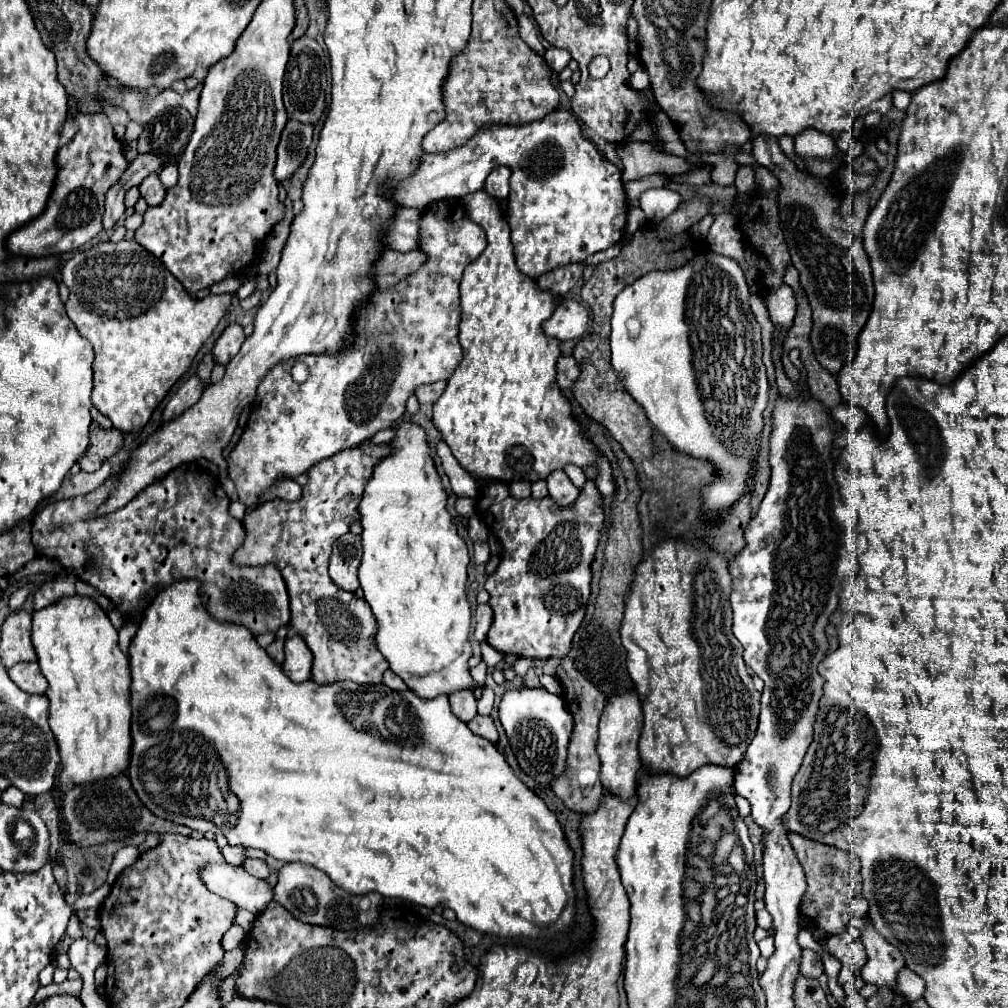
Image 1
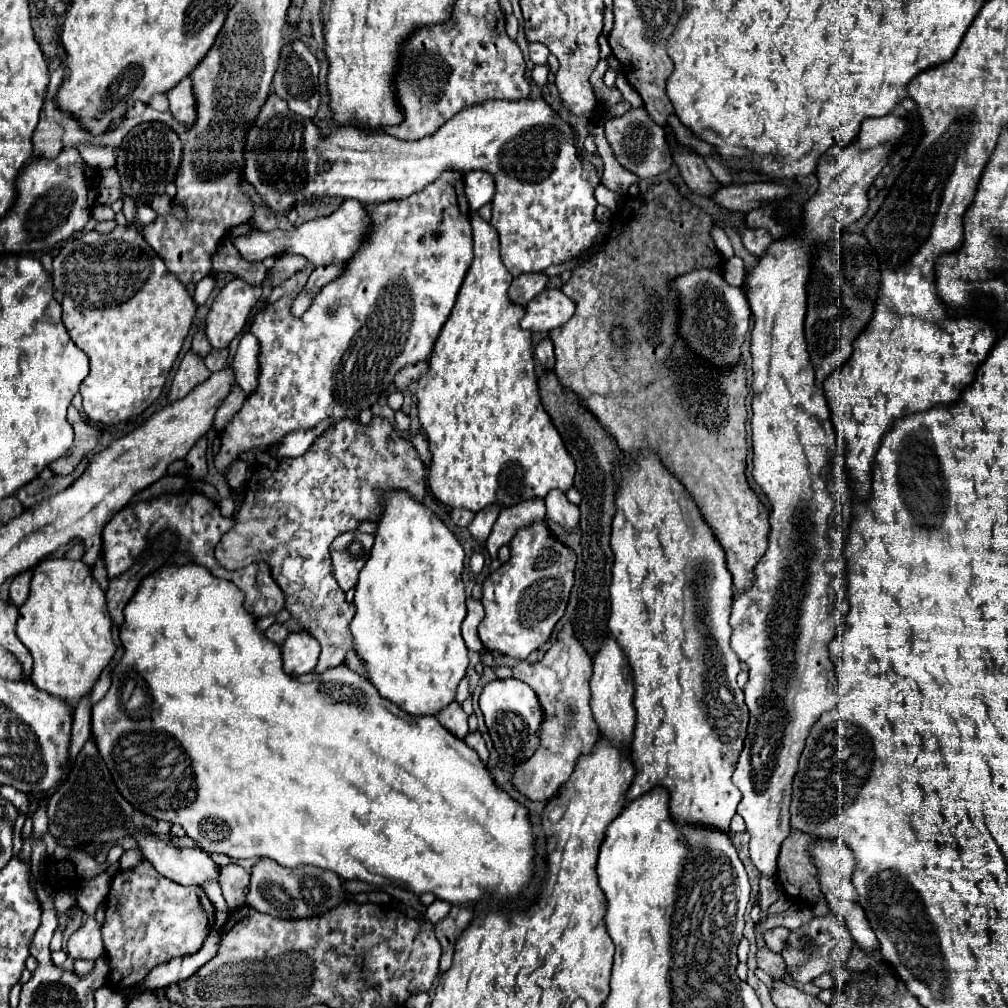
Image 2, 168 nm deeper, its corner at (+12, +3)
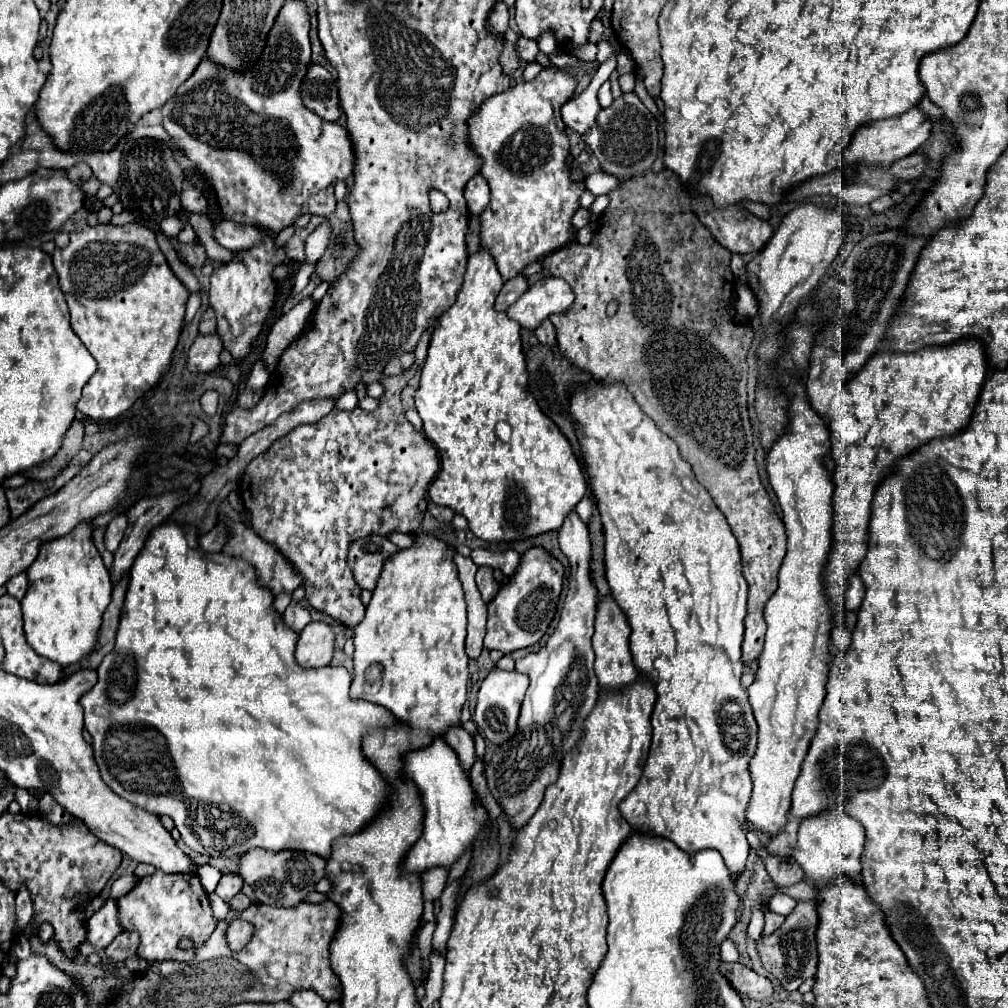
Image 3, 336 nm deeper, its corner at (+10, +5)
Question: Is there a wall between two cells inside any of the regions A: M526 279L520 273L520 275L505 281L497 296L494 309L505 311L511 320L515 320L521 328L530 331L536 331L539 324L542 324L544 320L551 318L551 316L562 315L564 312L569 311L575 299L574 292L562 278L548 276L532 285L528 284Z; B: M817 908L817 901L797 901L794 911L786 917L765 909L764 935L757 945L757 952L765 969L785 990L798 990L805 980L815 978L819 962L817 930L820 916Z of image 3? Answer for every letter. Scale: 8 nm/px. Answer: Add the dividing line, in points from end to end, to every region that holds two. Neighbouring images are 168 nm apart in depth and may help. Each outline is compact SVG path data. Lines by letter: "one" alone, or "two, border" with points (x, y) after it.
A: two, border (531, 285), (518, 298), (505, 311)
B: two, border (785, 917), (776, 931), (769, 935), (764, 935)

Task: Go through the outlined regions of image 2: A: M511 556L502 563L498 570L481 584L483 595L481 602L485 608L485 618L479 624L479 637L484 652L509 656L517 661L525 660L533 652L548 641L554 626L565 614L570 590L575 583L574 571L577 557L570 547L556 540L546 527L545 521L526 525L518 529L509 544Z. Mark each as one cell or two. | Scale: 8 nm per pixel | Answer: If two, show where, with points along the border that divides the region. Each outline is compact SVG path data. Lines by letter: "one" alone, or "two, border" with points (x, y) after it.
A: one

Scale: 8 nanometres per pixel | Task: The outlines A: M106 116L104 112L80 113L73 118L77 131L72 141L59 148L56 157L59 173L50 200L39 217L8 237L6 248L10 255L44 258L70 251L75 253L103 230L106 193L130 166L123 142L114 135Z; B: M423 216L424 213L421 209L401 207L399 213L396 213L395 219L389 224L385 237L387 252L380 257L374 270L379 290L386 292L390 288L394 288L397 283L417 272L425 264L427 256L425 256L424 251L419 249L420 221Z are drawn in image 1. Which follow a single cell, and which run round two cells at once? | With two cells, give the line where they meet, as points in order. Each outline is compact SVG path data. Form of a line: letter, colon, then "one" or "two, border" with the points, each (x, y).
A: one
B: two, border (418, 248), (407, 251), (387, 249)

